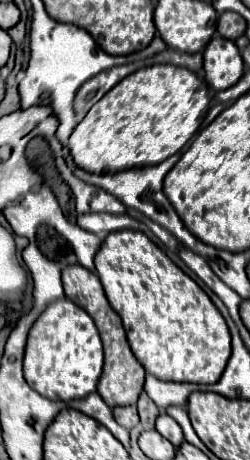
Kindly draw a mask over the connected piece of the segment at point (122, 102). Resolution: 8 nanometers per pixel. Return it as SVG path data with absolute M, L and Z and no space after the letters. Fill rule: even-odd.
M181 66L141 68L107 92L75 126L69 150L75 164L93 174L153 166L177 154L207 116L207 84Z

